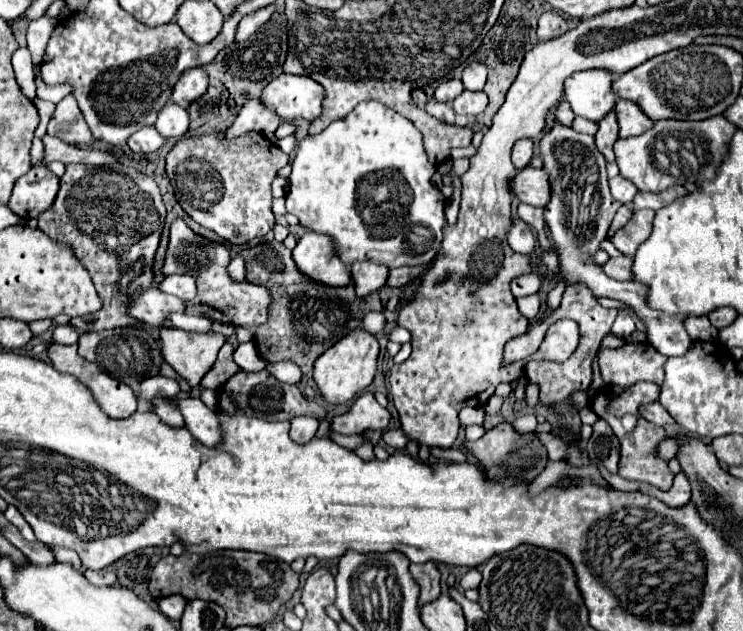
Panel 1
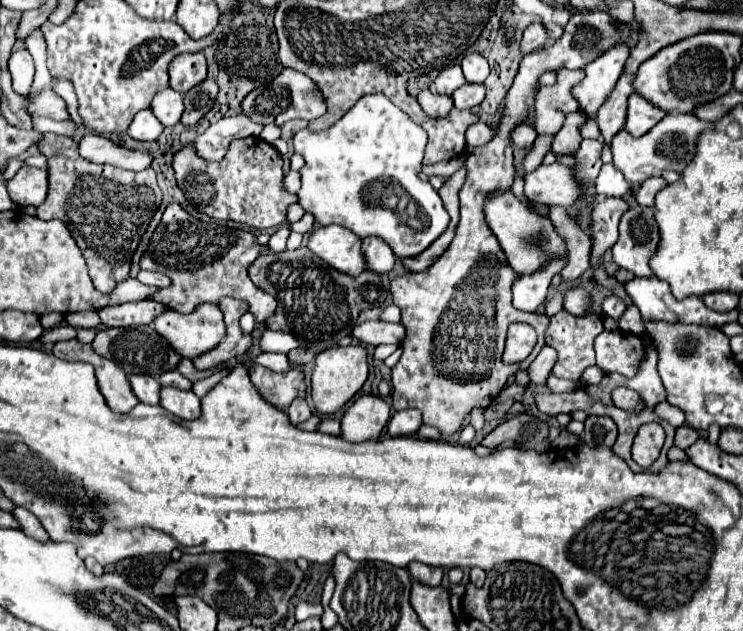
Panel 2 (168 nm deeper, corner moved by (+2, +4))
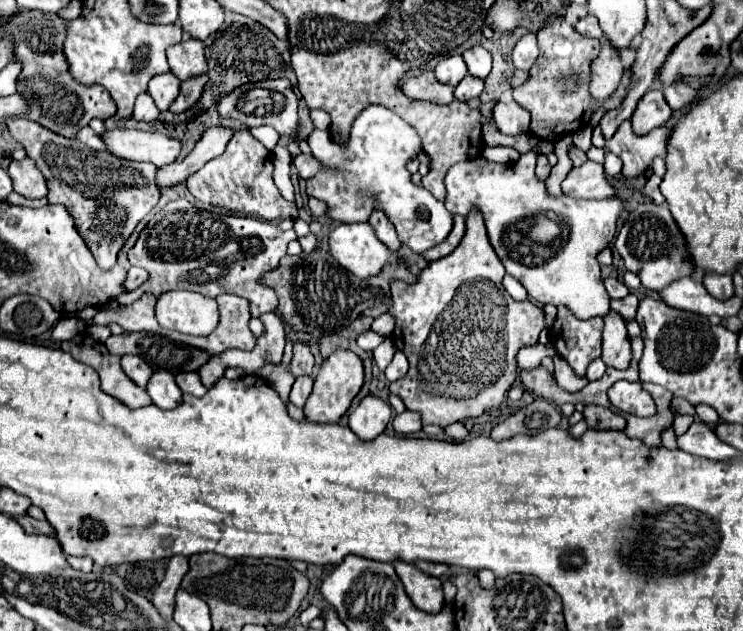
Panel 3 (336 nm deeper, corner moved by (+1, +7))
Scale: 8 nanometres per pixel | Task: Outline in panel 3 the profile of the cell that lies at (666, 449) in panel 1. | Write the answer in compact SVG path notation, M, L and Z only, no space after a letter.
M675 415L675 421L673 421L673 429L677 435L683 435L689 425L693 423L693 415Z

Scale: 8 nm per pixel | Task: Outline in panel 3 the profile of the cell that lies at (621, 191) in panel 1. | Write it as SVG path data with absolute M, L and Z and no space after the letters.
M605 149L605 163L603 163L603 167L605 167L605 173L609 177L615 177L615 175L621 173L621 159L615 153L611 153L609 149Z

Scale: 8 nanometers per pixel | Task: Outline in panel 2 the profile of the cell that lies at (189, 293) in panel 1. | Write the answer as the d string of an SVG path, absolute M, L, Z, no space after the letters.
M140 272L138 274L138 280L144 282L144 284L150 284L150 286L156 286L156 288L166 288L170 286L170 278L166 278L166 274L158 274L158 272Z

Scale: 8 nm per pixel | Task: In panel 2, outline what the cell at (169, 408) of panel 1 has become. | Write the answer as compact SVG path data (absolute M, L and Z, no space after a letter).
M132 374L128 376L132 392L136 394L136 398L144 404L152 404L158 406L160 404L160 386L158 380L154 380L148 374Z

